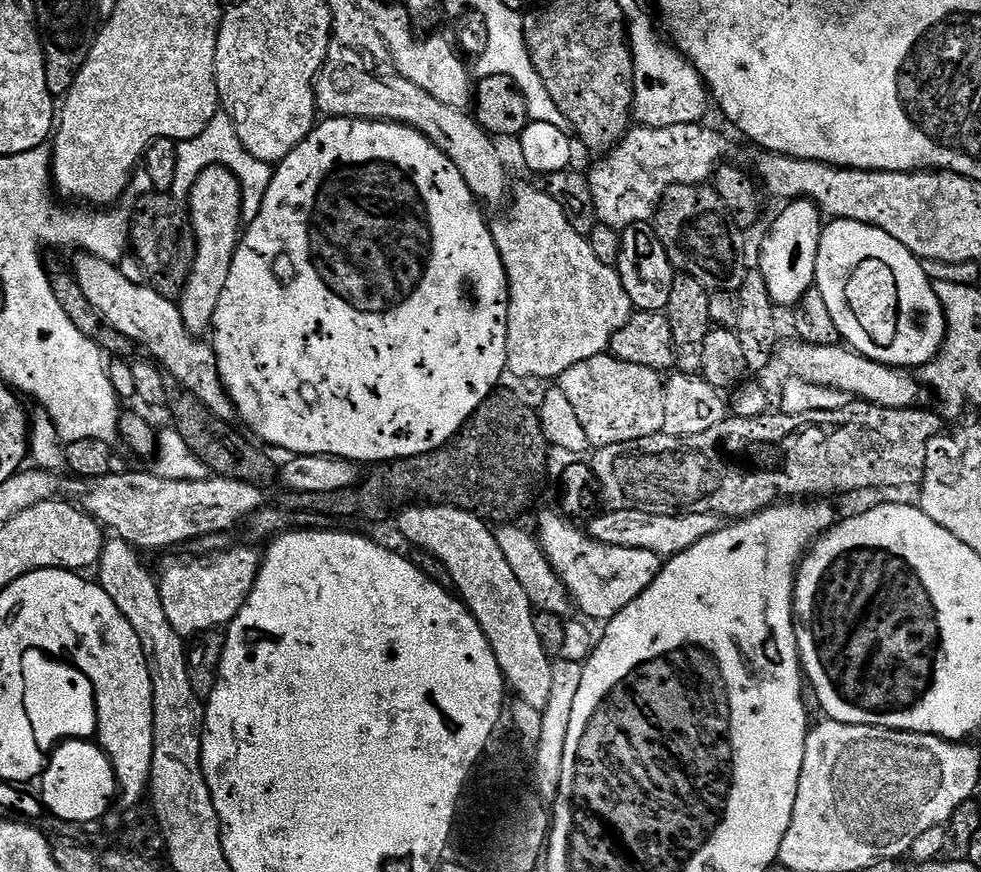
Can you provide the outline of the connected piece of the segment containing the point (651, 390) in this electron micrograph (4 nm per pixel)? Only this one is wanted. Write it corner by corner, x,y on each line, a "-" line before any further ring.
611,354
578,362
558,378
558,387
566,394
574,414
578,414
589,445
597,449
661,435
664,432
664,386
661,373
616,360

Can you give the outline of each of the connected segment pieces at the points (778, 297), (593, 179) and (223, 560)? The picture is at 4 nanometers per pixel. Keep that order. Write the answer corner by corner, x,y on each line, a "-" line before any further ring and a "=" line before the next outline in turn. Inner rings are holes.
808,200
785,203
776,216
768,237
760,244
758,271
766,278
766,290
777,306
794,306
816,283
816,263
822,231
822,213
=
703,123
679,124
665,128
629,127
622,139
613,145
607,154
587,173
588,185
592,191
596,219
601,224
621,230
635,224
649,223
656,215
656,208
666,190
673,184
704,184
711,181
713,172
720,167
728,152
728,140
=
229,546
222,552
209,555
204,560
176,560
164,568
164,573
159,573
160,597
162,606
166,609
166,618
170,618
170,626
180,636
196,638
205,632
223,629
231,624
232,619
242,610
250,590
260,573
261,553
252,548
235,548

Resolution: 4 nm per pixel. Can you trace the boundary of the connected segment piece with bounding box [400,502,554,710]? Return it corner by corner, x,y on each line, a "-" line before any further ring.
424,502
419,506
401,508
404,508
400,512
401,534
414,547
436,556
437,562
448,571
448,576
452,579
453,584
451,587
455,589
466,607
472,611
478,626
482,626
482,634
486,634
486,638
494,650
494,658
498,658
498,666
502,670
507,687
511,691
512,688
516,691
515,699
542,710
550,700
554,679
552,673
554,660
553,657
546,654
546,650
542,650
542,642
534,630
536,612
530,598
526,598
526,590
522,590
518,577
514,575
514,570
510,570
506,557
502,554
502,549
498,547
495,531
474,514
470,514
466,510
451,508
445,504
431,505

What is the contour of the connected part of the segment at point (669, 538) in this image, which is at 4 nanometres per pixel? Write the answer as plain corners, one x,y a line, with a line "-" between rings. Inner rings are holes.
604,510
587,521
586,531
598,542
606,546
626,546
630,550
650,550
661,558
671,558
679,552
690,550
702,538
719,532
722,527
721,517
707,512
706,514
646,514
642,510

